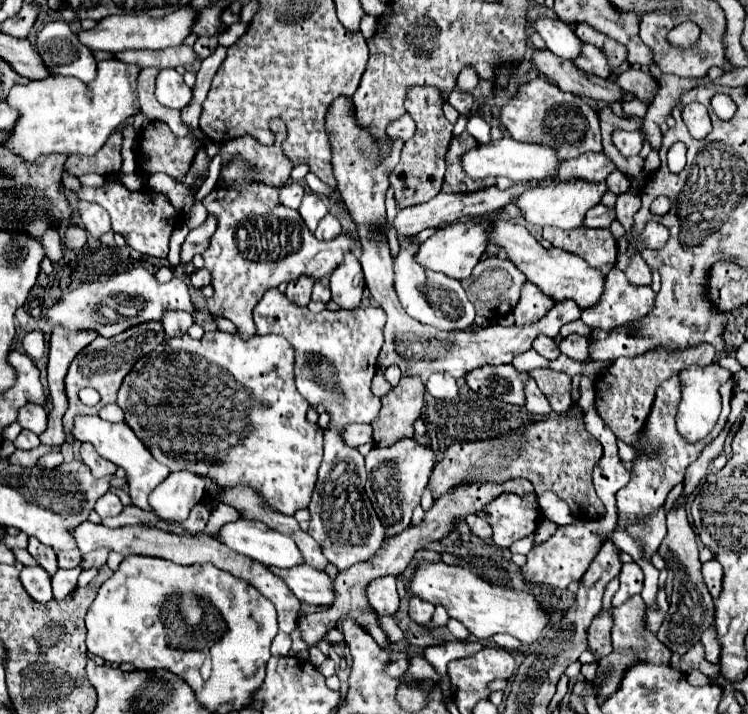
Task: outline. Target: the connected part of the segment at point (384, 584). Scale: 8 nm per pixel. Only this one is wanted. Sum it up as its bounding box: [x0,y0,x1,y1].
[366,577,400,615]

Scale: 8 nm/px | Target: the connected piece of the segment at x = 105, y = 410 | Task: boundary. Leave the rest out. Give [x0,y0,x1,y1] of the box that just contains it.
[98,403,124,423]

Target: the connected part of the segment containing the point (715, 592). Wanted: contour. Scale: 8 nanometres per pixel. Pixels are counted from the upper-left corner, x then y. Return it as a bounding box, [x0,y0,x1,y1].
[702,561,722,599]

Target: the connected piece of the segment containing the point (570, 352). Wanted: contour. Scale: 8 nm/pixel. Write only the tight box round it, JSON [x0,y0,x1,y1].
[560,335,588,361]

